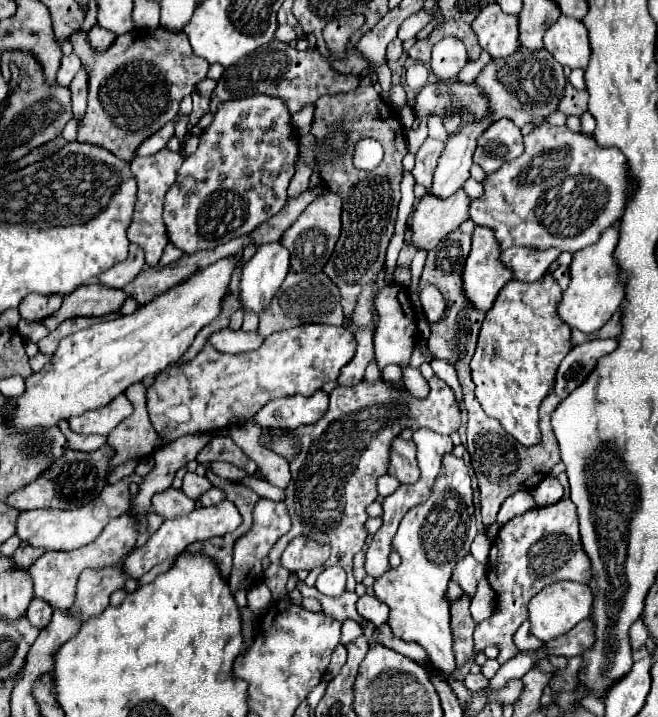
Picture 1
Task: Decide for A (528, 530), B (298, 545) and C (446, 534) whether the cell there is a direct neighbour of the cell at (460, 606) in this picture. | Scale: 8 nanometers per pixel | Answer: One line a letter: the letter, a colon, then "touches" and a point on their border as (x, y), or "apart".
A: touches (473, 639)
B: apart
C: touches (452, 636)

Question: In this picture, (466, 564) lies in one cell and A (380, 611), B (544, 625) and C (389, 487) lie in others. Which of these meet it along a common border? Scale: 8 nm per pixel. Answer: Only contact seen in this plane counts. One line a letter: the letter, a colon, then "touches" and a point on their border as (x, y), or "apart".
A: apart
B: apart
C: apart

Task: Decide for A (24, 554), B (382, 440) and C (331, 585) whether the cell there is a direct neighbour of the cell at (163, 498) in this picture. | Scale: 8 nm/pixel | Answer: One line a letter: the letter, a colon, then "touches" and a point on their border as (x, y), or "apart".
A: apart
B: apart
C: apart

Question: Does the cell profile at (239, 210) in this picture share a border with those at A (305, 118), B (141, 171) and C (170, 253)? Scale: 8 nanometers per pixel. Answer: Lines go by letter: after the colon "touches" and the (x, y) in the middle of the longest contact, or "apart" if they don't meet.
A: touches (293, 127)
B: touches (164, 198)
C: touches (176, 246)

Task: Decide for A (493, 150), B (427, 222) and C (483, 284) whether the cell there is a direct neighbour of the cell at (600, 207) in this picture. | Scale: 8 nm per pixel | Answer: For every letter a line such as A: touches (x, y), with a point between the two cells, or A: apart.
A: touches (511, 159)
B: touches (468, 208)
C: touches (491, 232)

